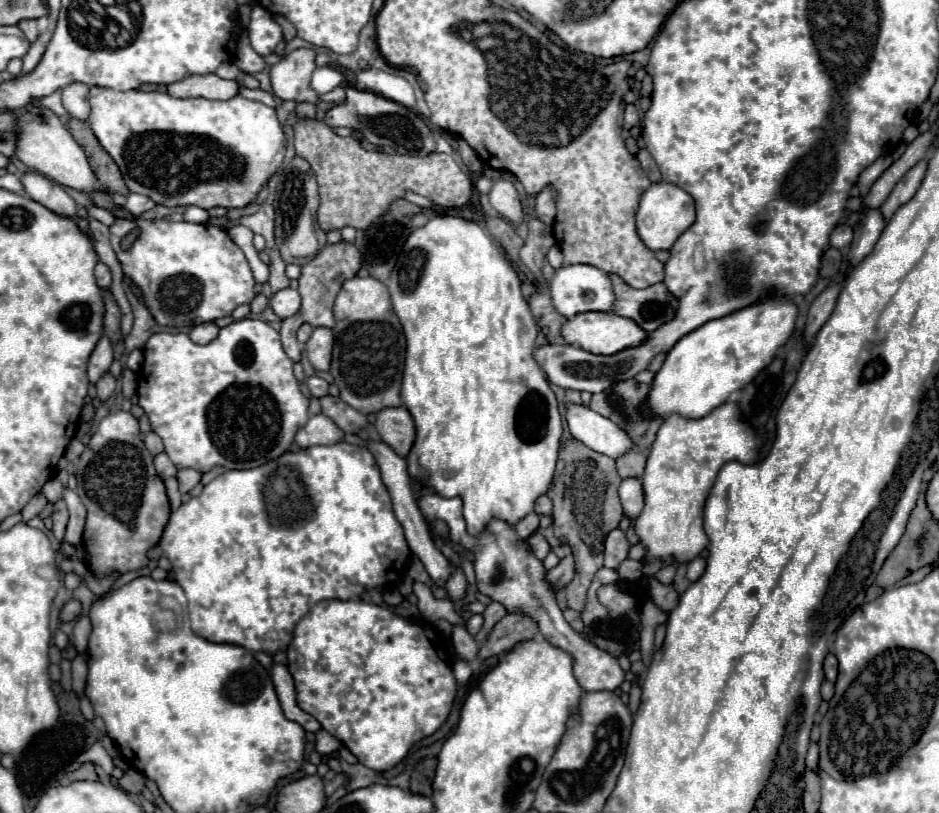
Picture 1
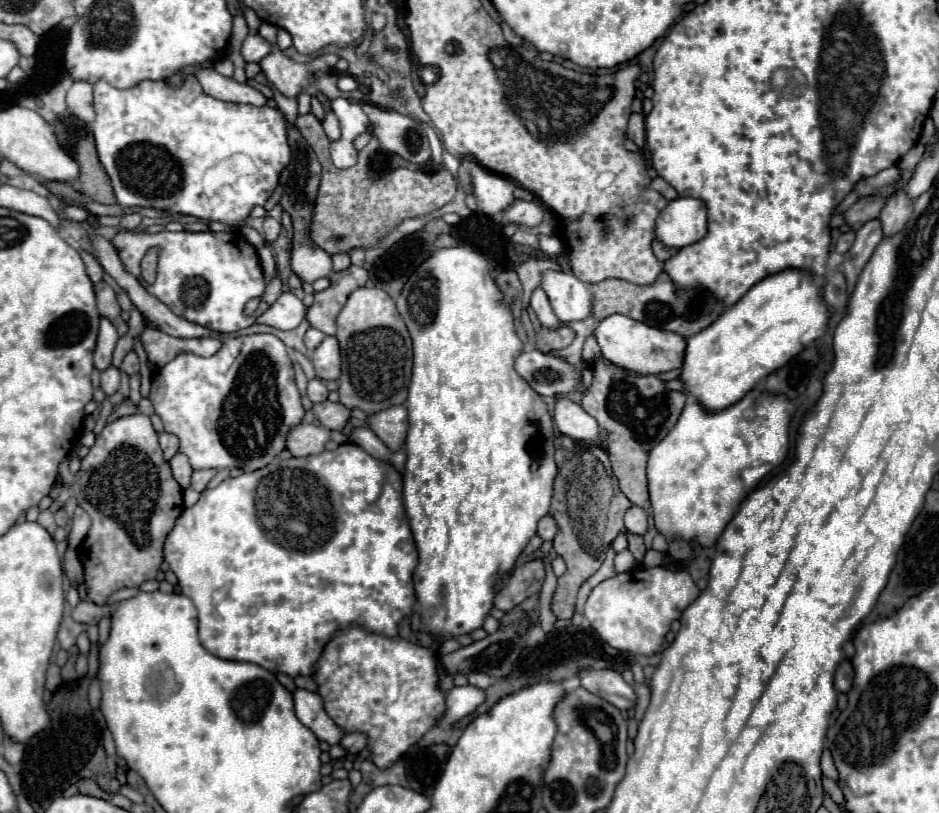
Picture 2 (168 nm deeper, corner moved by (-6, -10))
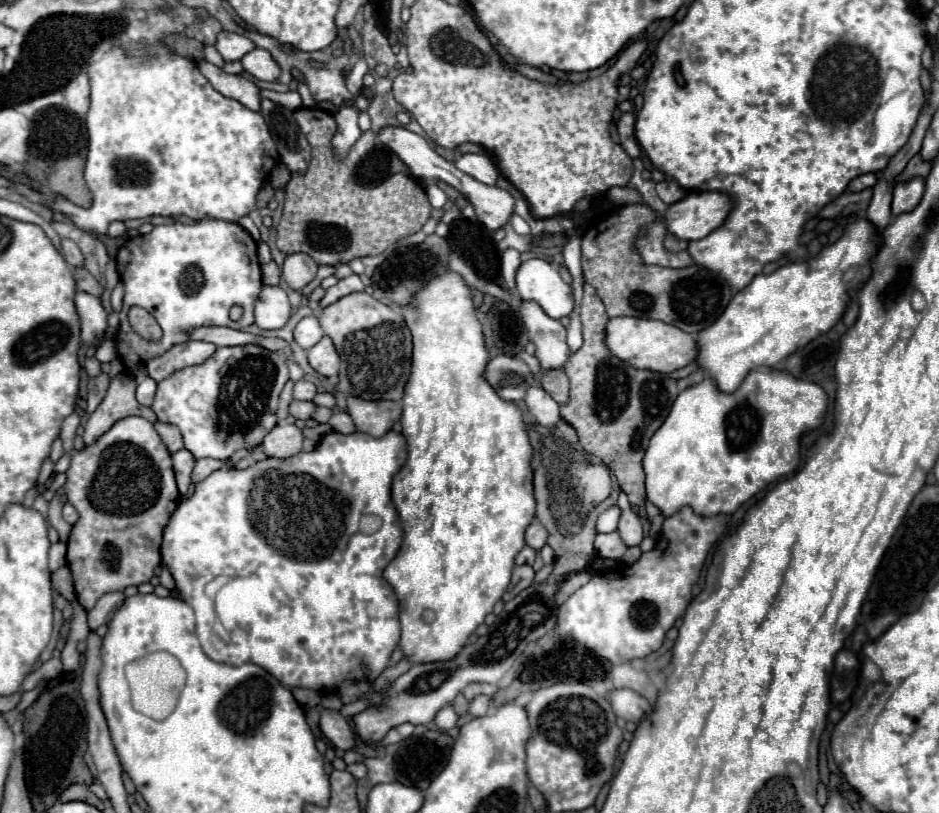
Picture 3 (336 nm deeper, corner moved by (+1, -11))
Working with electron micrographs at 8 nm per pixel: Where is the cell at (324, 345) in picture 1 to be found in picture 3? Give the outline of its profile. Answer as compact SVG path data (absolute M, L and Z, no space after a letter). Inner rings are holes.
M323 337L315 347L307 351L309 365L323 377L335 377L339 371L339 355L329 337Z

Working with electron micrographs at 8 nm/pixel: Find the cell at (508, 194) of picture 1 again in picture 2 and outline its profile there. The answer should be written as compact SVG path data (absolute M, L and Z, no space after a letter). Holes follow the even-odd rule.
M474 164L474 168L470 170L470 176L474 186L474 198L482 214L494 216L512 204L514 182L510 178L494 174L480 164Z

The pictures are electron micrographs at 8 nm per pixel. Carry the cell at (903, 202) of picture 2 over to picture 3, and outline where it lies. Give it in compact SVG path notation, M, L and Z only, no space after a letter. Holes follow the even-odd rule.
M911 179L905 183L897 183L893 189L891 213L895 217L901 213L909 213L911 209L917 207L921 195L923 195L923 179Z

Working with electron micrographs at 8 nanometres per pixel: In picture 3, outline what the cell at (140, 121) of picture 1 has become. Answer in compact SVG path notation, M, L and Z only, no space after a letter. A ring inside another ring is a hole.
M165 45L151 47L151 59L131 59L113 47L103 59L89 63L91 107L87 113L89 155L85 181L93 193L93 205L79 209L67 201L55 201L51 209L67 215L75 227L89 233L107 233L111 221L145 219L153 215L219 219L237 223L255 209L255 197L271 169L279 163L279 151L261 113L217 93L199 73L197 65L173 55Z

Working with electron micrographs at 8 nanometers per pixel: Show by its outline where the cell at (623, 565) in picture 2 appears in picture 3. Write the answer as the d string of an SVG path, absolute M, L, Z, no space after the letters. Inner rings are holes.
M621 493L619 495L619 501L617 501L617 507L621 509L621 519L619 519L619 535L623 539L623 543L627 547L633 547L633 545L639 545L641 539L643 539L643 527L641 527L641 519L637 517L637 513L631 509L629 501L627 501L627 495Z

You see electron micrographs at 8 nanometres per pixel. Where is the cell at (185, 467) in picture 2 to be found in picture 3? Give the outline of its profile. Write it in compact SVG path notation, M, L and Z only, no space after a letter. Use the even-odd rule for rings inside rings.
M187 449L173 453L173 471L175 471L175 479L177 479L177 487L179 487L181 495L185 495L191 485L193 465L195 465L195 459Z

